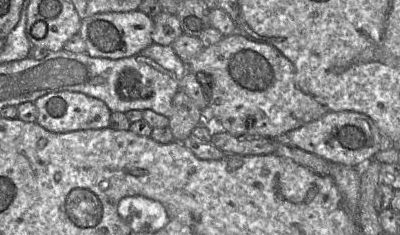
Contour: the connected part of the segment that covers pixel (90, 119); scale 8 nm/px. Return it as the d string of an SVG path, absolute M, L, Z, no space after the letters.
M51 92L34 102L36 122L54 133L110 127L112 112L101 100L81 92Z

